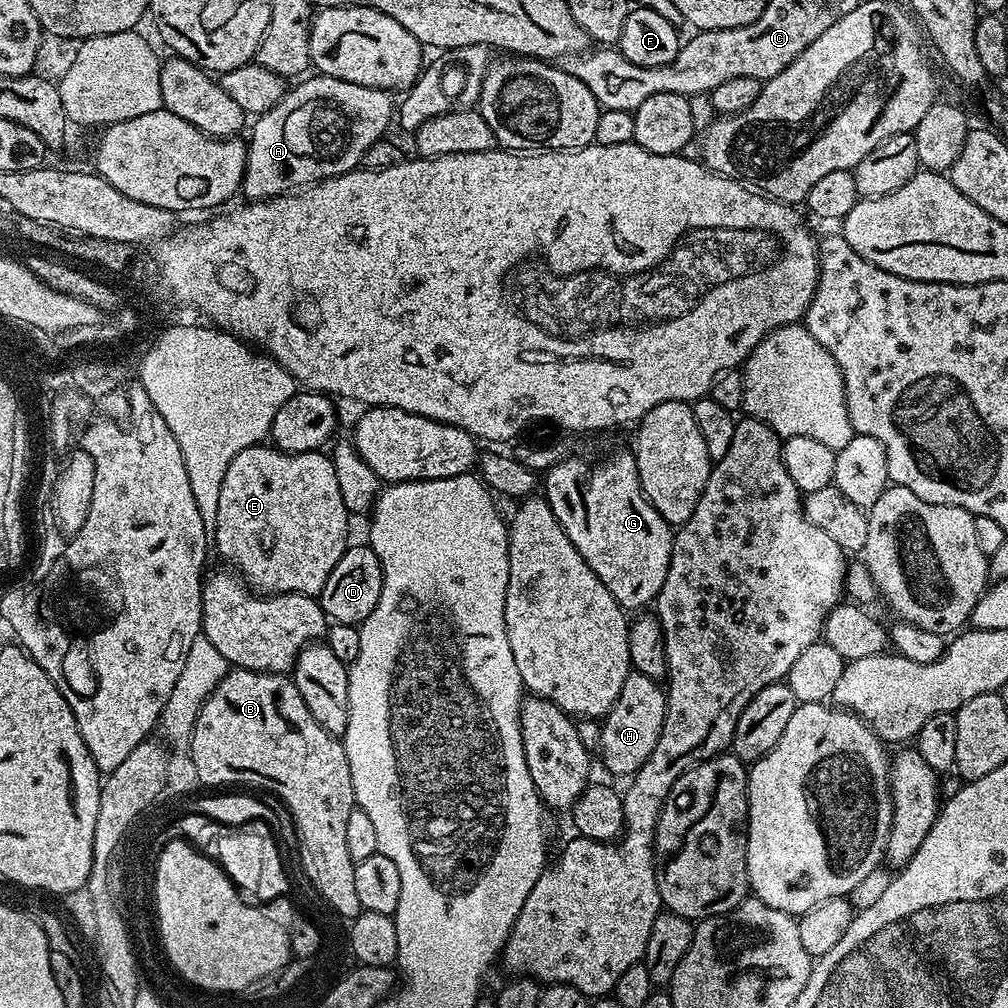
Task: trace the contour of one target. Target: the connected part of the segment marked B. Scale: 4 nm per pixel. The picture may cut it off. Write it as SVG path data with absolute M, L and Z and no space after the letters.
M233 667L200 707L190 747L190 765L200 769L205 786L265 784L274 795L280 796L292 815L291 823L295 825L303 879L311 884L313 893L320 895L338 915L347 918L360 915L362 909L354 886L356 861L350 858L350 850L346 850L346 825L350 810L356 807L350 762L343 743L314 722L314 714L310 714L306 702L302 702L302 694L298 694L298 686L291 675Z

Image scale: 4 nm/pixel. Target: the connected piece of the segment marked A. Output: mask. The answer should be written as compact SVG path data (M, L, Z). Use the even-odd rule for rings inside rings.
M319 74L309 75L285 91L283 98L261 116L255 117L256 125L246 136L248 157L244 171L242 192L249 201L273 200L293 190L304 190L322 180L353 171L364 155L385 135L388 123L394 120L393 93L382 88L358 86L354 82L342 82Z

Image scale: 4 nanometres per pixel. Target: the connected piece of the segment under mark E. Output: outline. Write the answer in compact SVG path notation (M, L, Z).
M275 446L260 451L255 447L239 452L222 478L222 490L216 495L215 551L217 548L257 593L297 592L319 597L330 570L350 547L350 513L338 490L331 455L320 450L282 452Z

